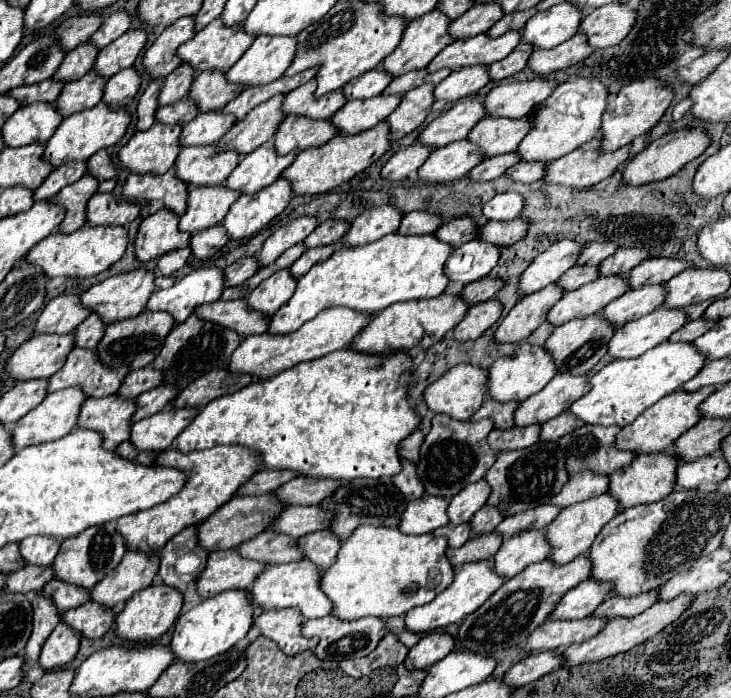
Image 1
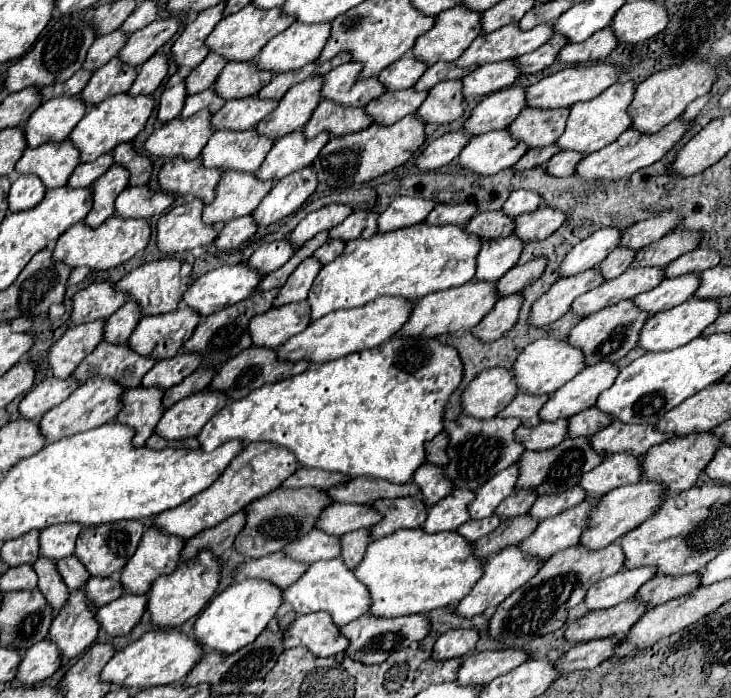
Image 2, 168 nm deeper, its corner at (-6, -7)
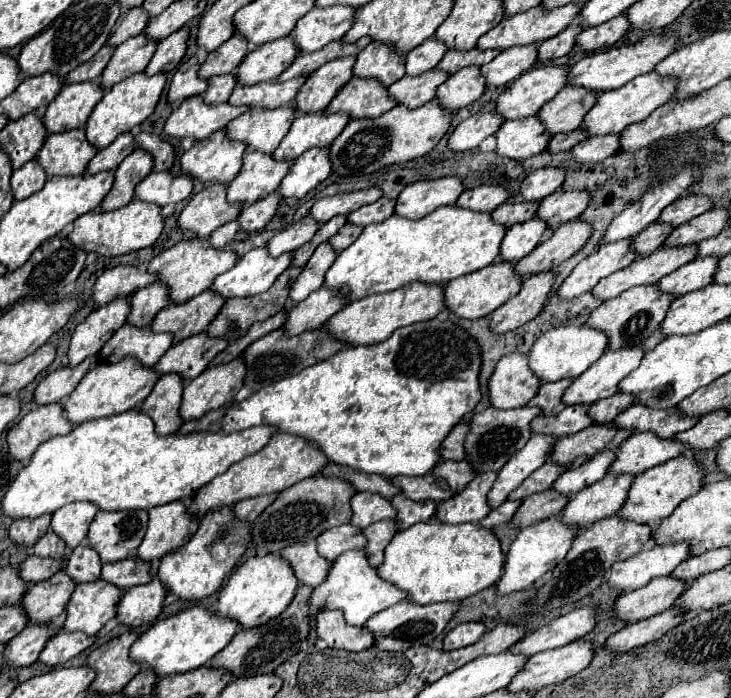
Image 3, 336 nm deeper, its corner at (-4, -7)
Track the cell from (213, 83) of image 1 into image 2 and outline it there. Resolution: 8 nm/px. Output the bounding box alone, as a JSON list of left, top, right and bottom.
[213,62,271,100]

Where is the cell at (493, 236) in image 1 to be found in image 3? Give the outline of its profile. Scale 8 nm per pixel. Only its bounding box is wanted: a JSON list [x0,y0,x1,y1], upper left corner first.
[537,190,591,228]

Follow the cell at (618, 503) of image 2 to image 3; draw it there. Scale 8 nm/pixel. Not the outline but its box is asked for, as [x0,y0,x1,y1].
[617,456,705,526]

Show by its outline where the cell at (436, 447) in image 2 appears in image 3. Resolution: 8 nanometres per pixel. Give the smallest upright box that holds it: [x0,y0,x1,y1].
[441,422,469,460]

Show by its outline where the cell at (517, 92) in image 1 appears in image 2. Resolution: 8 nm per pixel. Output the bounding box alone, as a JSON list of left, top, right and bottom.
[525,64,619,108]

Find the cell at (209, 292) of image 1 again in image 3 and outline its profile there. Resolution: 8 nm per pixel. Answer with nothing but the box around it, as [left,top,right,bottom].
[211,248,293,298]

